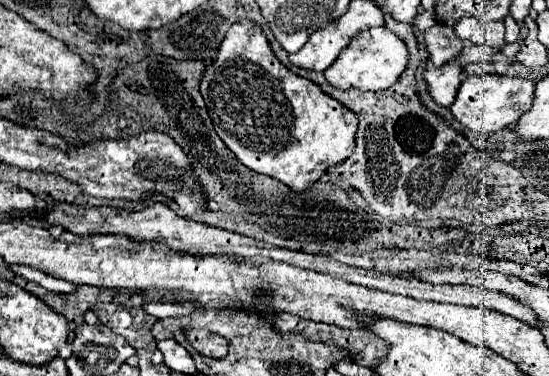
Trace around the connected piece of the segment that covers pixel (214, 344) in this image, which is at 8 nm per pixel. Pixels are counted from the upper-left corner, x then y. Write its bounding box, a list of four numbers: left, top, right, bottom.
[187,329,227,357]

